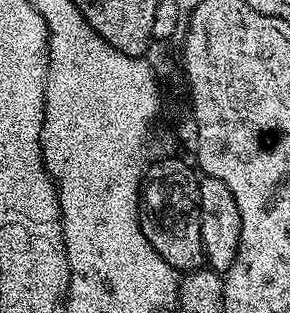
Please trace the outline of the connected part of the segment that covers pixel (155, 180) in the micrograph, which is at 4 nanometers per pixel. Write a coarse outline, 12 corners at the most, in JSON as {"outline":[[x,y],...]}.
{"outline":[[146,165],[139,225],[182,274],[204,267],[196,169]]}

